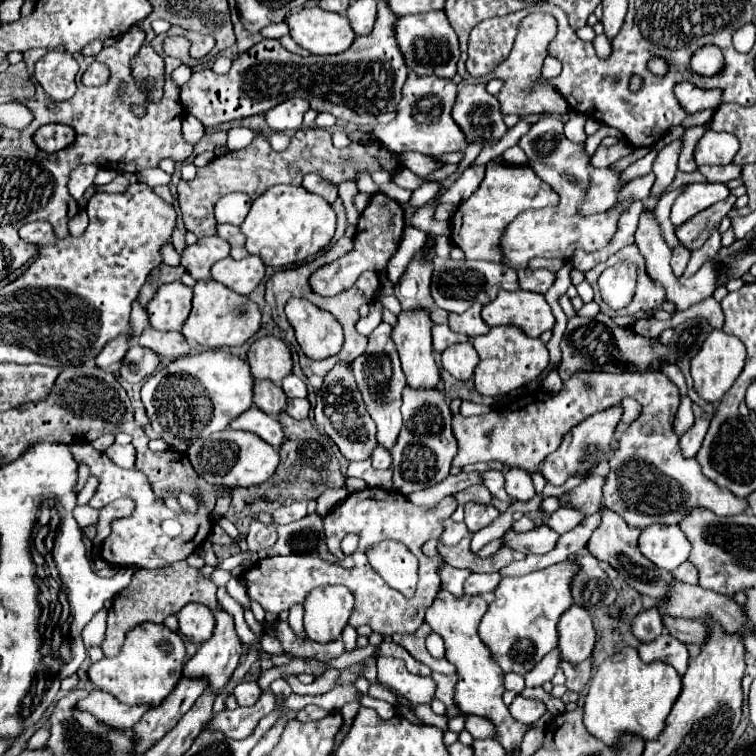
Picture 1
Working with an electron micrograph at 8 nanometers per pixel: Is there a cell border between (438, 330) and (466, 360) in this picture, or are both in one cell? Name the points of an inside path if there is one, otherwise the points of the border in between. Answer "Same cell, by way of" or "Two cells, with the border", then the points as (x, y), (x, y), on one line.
Two cells, with the border (445, 346), (450, 344), (459, 344), (462, 342), (471, 341)

